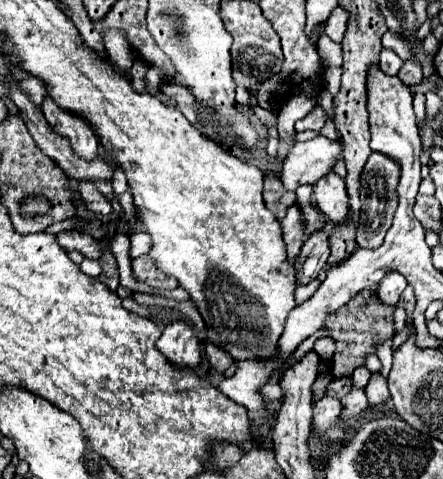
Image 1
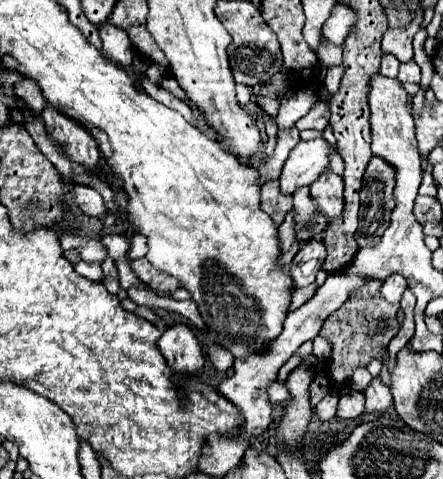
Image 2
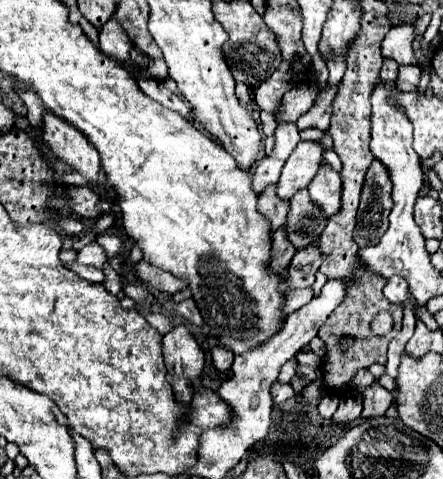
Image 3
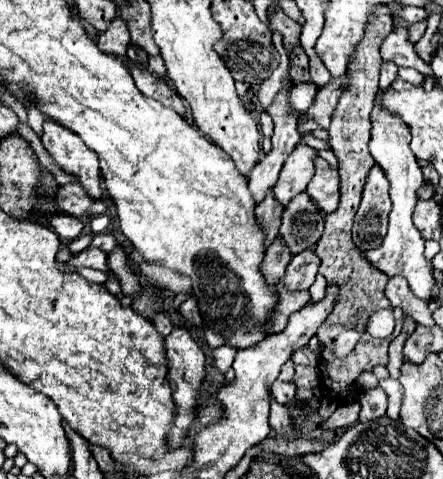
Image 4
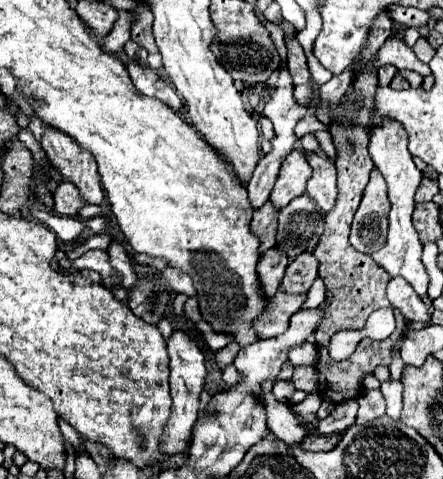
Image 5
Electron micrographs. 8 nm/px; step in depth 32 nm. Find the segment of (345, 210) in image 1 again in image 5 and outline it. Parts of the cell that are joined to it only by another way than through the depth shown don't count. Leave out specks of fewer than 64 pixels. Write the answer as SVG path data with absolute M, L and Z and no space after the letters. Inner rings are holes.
M310 154L308 160L310 160L314 172L312 172L312 178L308 180L306 194L310 198L314 198L316 204L324 212L330 212L336 206L336 196L338 196L338 190L336 190L336 166L332 162L320 158L318 154Z

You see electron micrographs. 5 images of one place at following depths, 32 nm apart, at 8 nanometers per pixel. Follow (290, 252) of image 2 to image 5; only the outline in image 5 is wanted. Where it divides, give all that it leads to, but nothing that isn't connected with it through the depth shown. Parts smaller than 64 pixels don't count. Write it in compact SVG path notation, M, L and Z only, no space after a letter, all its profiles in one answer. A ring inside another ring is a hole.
M272 246L264 252L260 260L260 280L264 280L264 286L268 288L268 296L274 296L278 290L278 284L284 278L284 270L288 266L288 256L280 246Z

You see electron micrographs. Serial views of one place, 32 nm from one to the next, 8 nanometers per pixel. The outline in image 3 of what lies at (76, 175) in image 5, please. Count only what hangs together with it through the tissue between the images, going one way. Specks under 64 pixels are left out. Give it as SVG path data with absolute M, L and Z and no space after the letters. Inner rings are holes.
M44 112L44 142L88 182L100 178L100 156L96 148L80 130L52 112Z

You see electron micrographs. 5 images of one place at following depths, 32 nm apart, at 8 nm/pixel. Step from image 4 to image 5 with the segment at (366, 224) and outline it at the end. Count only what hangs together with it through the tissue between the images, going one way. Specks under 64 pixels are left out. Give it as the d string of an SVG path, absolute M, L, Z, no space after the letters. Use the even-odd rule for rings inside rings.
M374 168L370 172L370 182L364 190L360 208L354 214L354 224L350 232L350 244L368 254L376 248L384 246L384 236L388 232L388 212L390 212L390 200L386 194L386 180Z

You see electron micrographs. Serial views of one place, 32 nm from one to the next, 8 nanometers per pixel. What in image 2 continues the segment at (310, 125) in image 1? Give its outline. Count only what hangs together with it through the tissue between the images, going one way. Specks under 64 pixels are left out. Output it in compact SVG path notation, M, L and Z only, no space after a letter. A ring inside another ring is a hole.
M318 100L316 106L304 118L300 118L296 122L296 128L300 132L302 130L308 130L308 128L312 128L312 130L324 130L326 124L328 124L328 120L330 120L330 110L324 106L324 102Z

